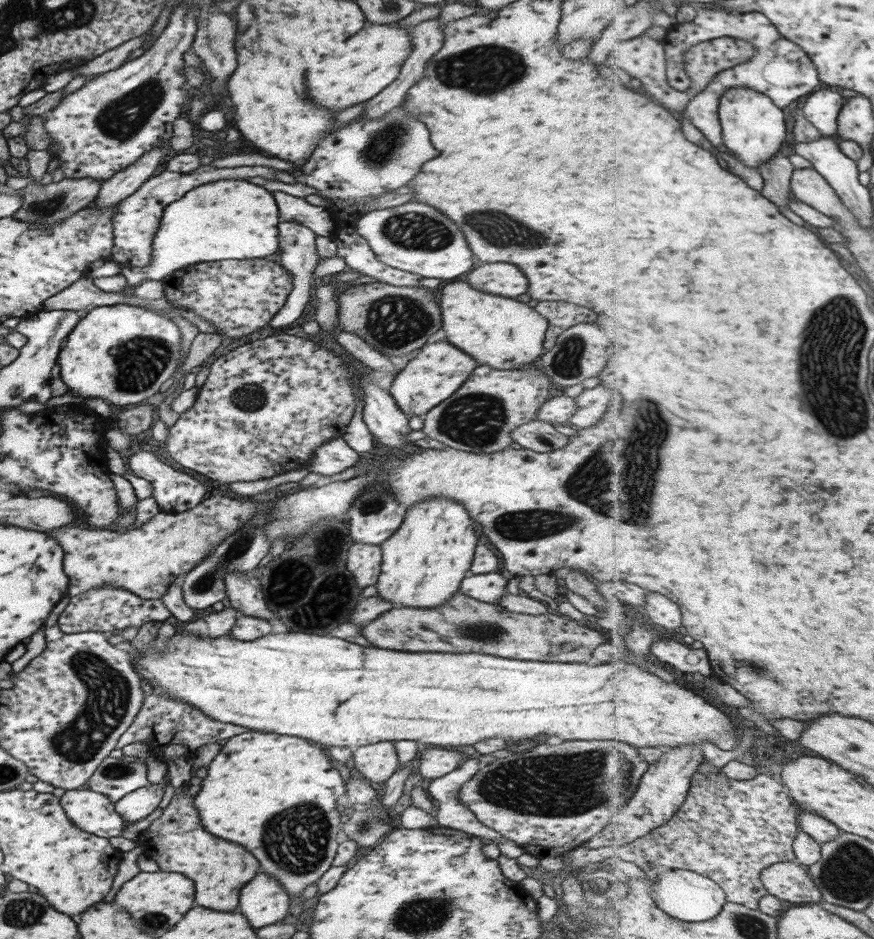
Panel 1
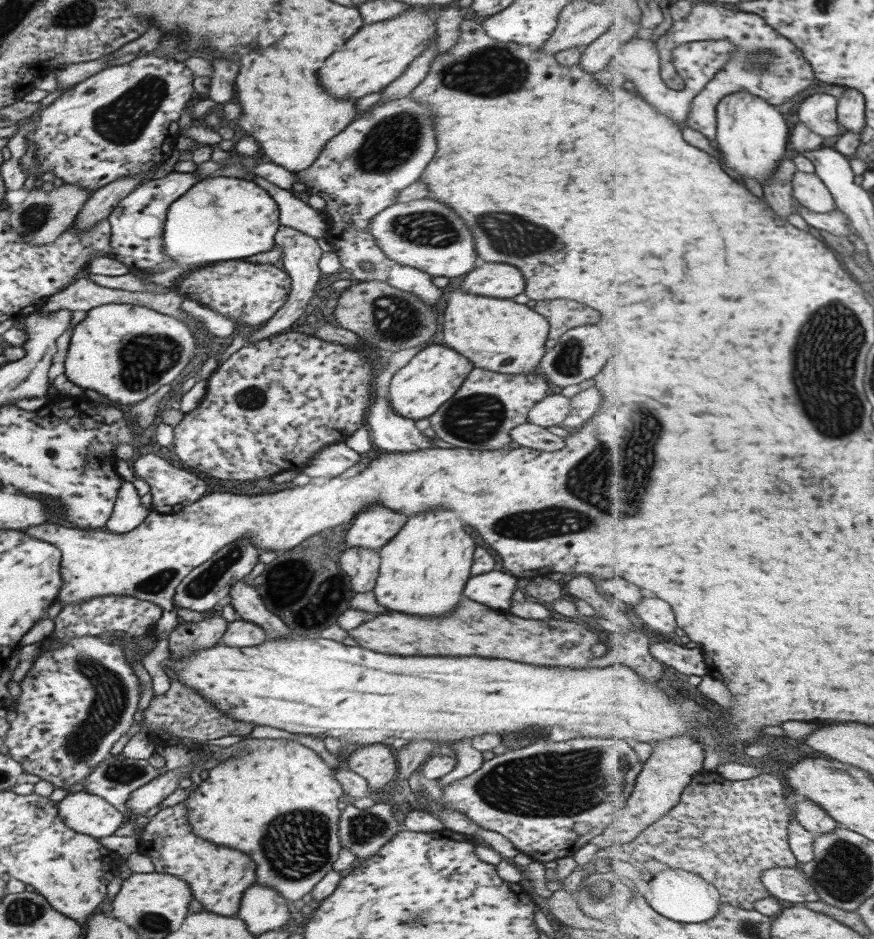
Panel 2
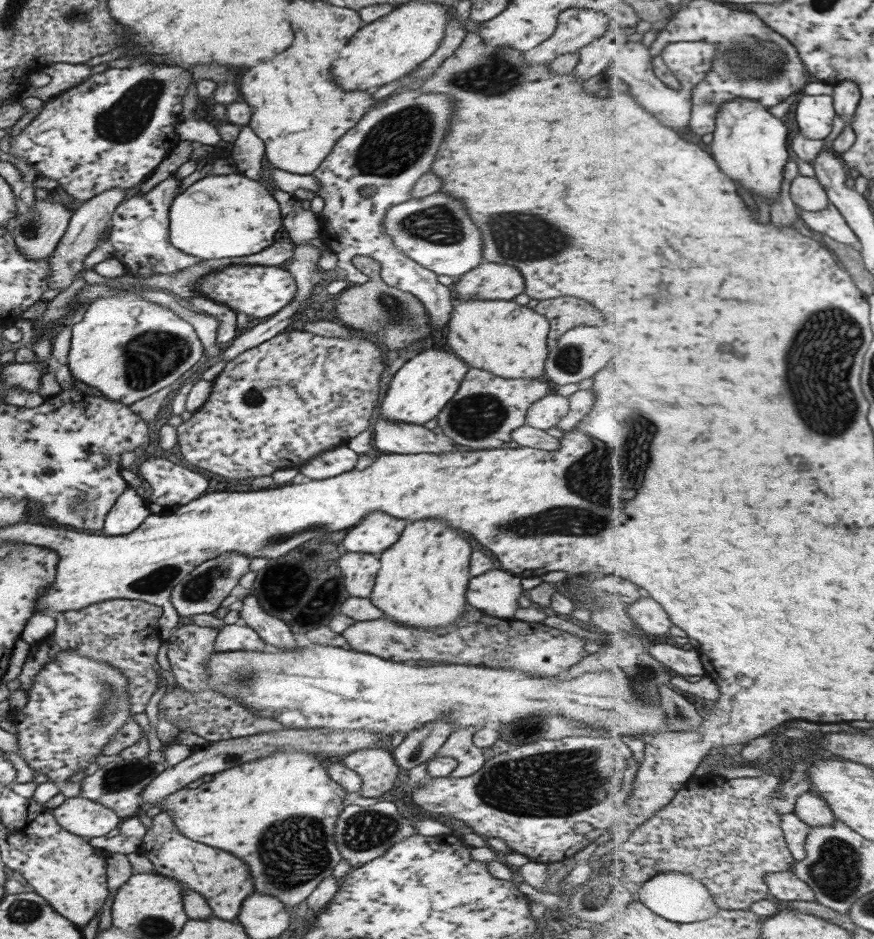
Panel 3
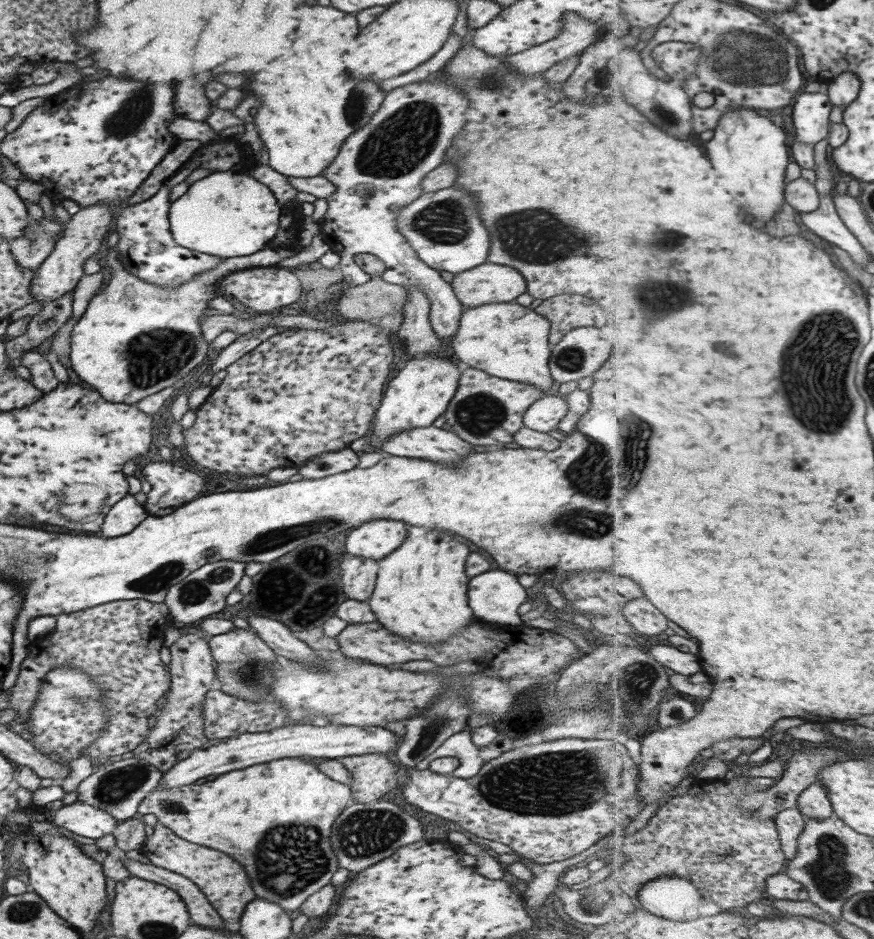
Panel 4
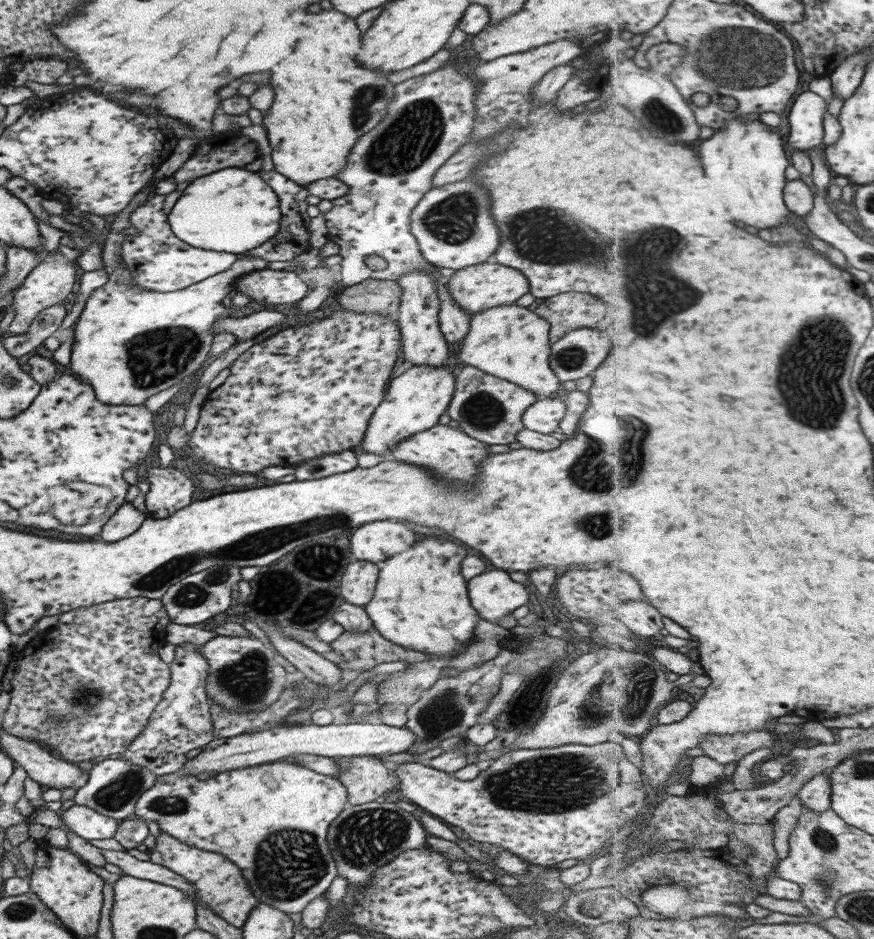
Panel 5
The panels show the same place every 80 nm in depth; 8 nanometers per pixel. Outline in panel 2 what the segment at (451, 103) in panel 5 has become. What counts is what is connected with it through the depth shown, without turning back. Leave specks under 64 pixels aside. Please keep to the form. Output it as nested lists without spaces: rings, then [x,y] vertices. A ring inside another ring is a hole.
[[[404,96],[361,112],[323,145],[318,157],[306,169],[294,172],[309,194],[323,198],[322,212],[329,226],[325,239],[331,244],[331,251],[338,257],[342,270],[351,274],[349,280],[387,283],[413,293],[428,307],[437,306],[443,296],[441,289],[431,282],[433,276],[410,266],[401,266],[383,255],[368,233],[368,222],[375,214],[395,203],[394,198],[400,190],[418,180],[435,151],[433,115],[429,107],[424,102]],[[361,262],[369,262],[371,268],[361,269]]]

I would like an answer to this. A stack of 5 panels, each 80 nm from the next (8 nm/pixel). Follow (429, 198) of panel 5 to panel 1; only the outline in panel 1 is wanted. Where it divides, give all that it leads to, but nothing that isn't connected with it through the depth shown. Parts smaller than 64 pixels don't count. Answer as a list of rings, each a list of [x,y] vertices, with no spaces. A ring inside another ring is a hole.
[[[410,200],[408,203],[399,206],[375,209],[363,213],[356,220],[354,231],[364,238],[367,246],[375,253],[375,257],[379,262],[397,270],[418,274],[423,278],[438,278],[439,280],[451,281],[462,278],[469,271],[469,268],[473,266],[471,251],[469,251],[469,246],[459,227],[432,206],[420,202]]]

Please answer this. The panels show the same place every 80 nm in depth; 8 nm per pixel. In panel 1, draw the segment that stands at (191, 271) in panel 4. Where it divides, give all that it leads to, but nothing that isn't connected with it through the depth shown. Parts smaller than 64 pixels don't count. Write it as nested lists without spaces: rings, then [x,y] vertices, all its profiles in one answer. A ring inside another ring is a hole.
[[[201,166],[191,170],[187,174],[162,171],[156,176],[147,179],[131,196],[119,202],[112,216],[113,249],[108,257],[109,260],[119,263],[122,267],[142,267],[149,264],[152,248],[152,236],[157,230],[159,219],[163,208],[174,200],[179,200],[187,190],[219,180],[219,178],[249,178],[249,176],[261,176],[267,180],[273,180],[273,168],[265,166],[239,166],[239,168],[211,168],[211,166]]]

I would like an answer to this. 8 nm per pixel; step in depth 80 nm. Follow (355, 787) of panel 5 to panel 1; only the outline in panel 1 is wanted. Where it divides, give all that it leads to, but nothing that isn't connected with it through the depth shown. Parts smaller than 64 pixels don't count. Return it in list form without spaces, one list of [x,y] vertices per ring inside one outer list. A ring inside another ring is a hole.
[[[393,741],[359,746],[352,750],[355,770],[369,782],[385,782],[400,768]]]

